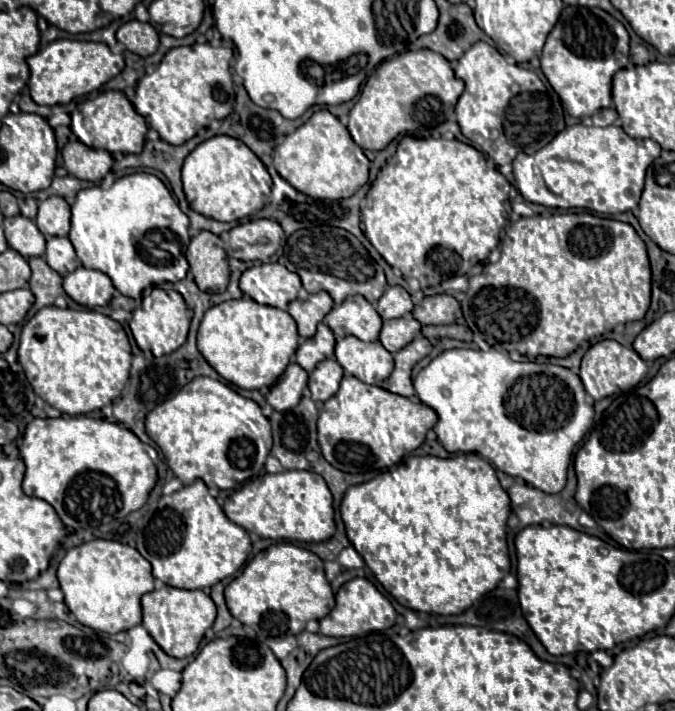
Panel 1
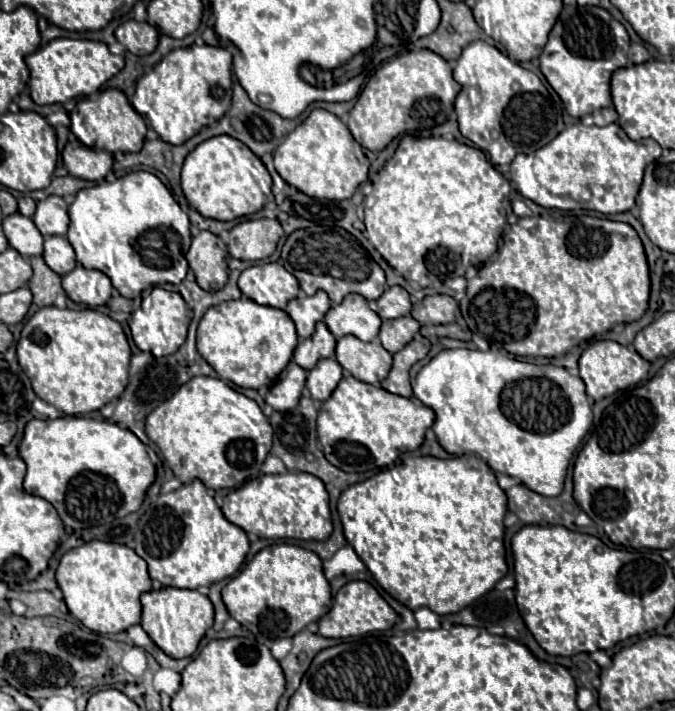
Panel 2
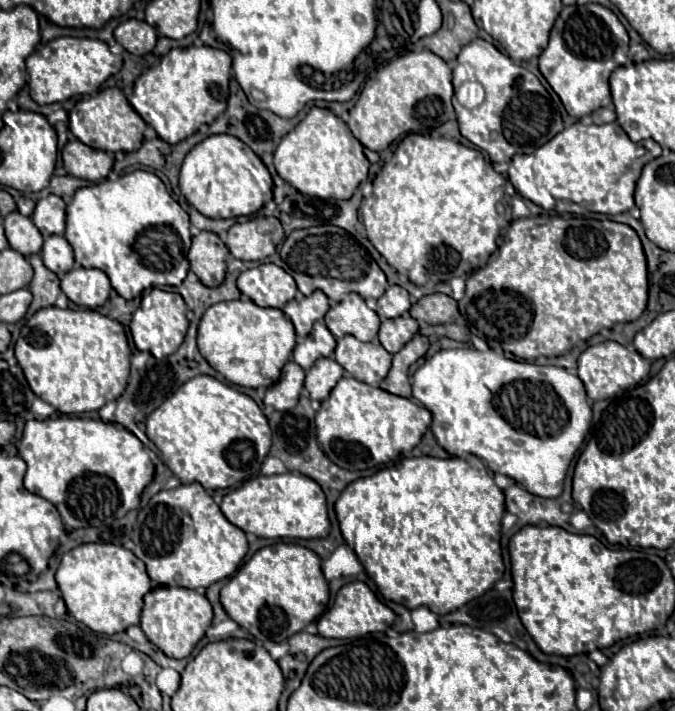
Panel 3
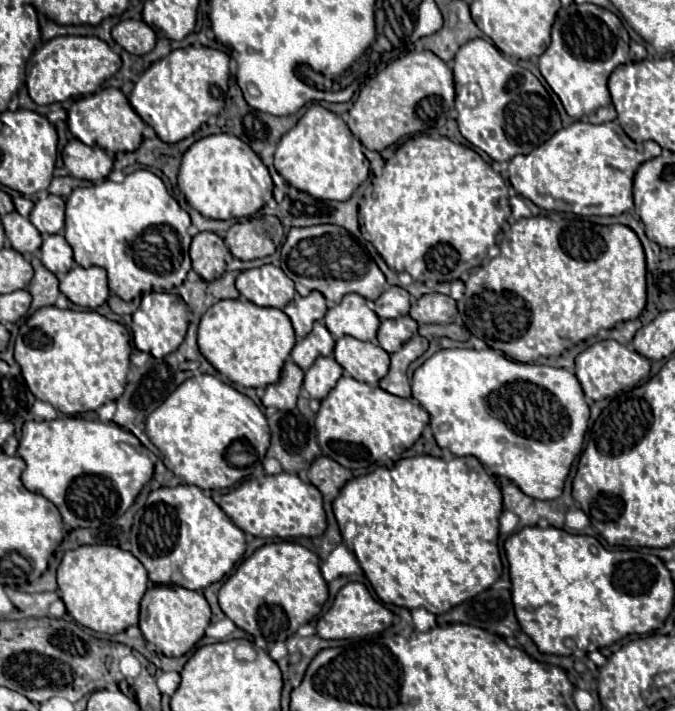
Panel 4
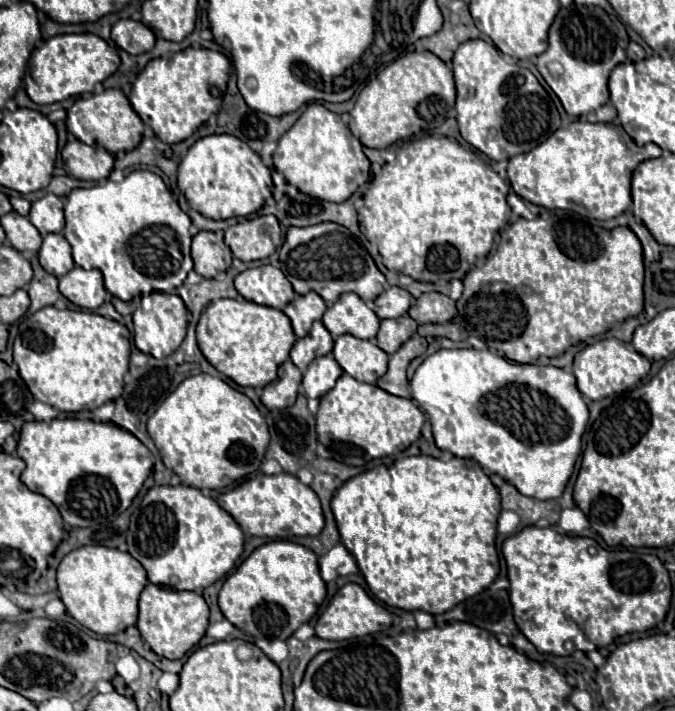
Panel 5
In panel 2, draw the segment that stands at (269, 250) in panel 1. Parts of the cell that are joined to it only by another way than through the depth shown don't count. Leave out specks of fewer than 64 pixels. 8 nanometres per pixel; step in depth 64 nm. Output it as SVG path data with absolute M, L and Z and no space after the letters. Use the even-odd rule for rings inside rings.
M256 218L236 224L230 230L228 252L238 260L266 260L276 252L278 240L284 236L284 230L278 220Z

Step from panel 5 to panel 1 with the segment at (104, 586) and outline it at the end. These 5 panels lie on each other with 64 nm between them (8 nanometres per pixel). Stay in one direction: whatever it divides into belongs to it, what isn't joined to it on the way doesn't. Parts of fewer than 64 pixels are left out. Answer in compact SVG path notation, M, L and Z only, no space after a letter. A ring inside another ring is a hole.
M90 540L66 552L58 566L58 582L64 592L64 602L76 620L92 630L118 634L142 622L140 598L154 590L150 564L136 548L114 540Z

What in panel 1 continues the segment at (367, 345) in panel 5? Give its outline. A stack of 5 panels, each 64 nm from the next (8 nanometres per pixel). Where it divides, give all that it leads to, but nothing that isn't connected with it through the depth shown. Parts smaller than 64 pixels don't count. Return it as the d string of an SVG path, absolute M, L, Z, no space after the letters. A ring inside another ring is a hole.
M344 336L336 344L336 360L354 378L380 386L392 372L392 354L376 340L362 342L356 336Z

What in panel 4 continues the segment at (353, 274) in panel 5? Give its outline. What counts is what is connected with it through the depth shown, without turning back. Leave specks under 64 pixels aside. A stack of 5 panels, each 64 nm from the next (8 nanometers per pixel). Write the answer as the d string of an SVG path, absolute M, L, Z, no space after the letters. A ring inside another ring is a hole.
M334 224L290 228L288 238L282 246L280 268L296 284L296 292L300 296L308 296L312 290L318 290L328 302L336 304L342 300L344 294L350 292L356 292L366 300L376 300L388 288L384 274L370 258L366 248L360 246L346 228Z

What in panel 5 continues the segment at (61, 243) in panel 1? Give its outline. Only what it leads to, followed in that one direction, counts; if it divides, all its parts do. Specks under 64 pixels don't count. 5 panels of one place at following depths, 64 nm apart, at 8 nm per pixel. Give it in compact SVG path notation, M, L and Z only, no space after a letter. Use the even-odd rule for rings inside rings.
M62 234L46 236L38 250L38 258L40 258L42 268L56 278L64 276L66 272L70 272L74 268L70 244Z

